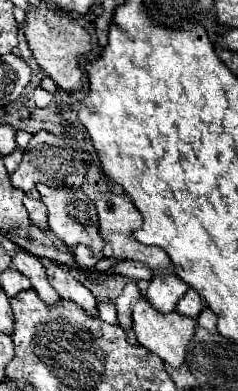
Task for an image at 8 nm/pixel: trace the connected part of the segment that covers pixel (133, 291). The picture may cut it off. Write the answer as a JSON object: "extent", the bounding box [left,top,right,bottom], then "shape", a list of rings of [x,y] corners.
{"extent":[115,282,143,344],"shape":[[[129,282],[123,292],[119,294],[117,302],[115,302],[115,308],[117,308],[117,318],[119,318],[119,326],[125,330],[127,334],[127,340],[131,344],[137,344],[137,338],[135,338],[135,332],[133,332],[133,322],[131,322],[131,306],[141,300],[143,294],[139,290],[139,286],[135,282]]]}

